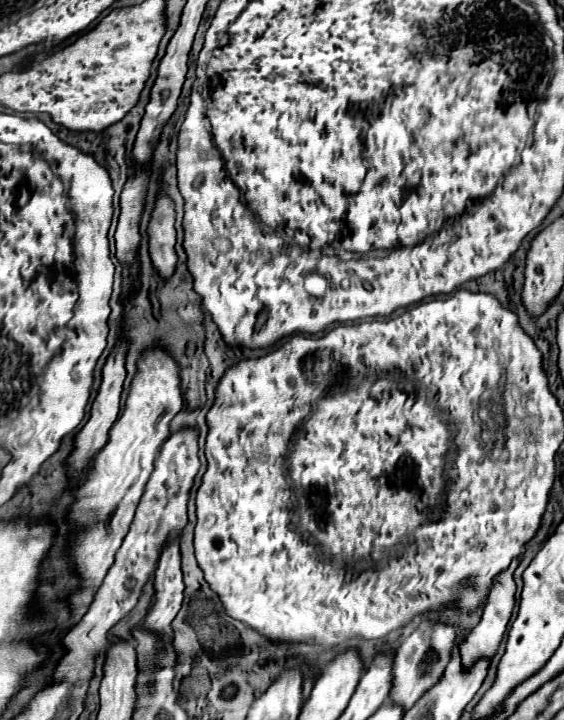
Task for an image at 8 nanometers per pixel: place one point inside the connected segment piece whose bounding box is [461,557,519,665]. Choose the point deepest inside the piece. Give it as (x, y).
(483, 641)

